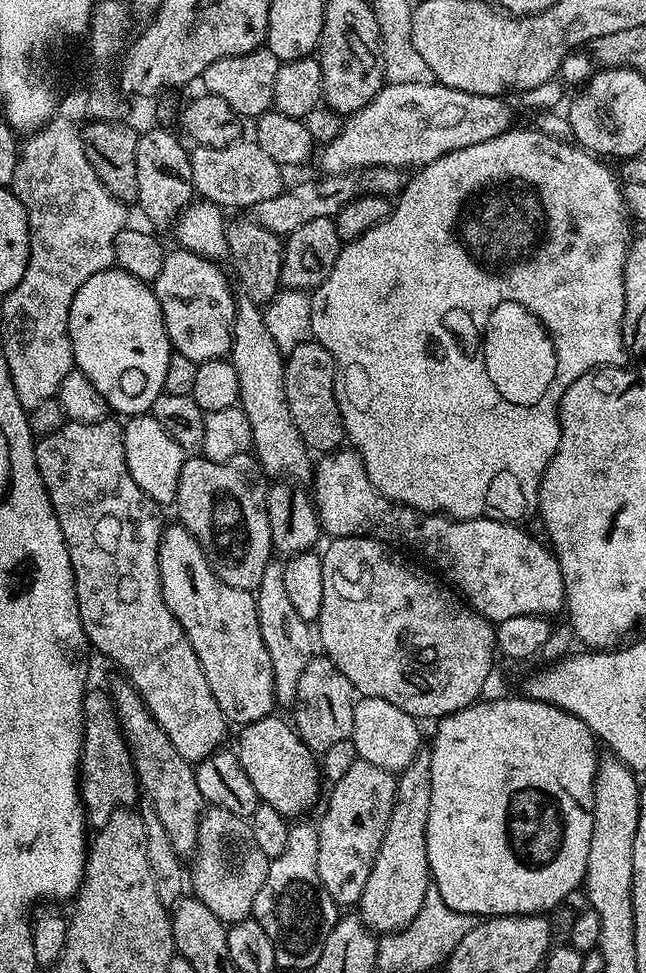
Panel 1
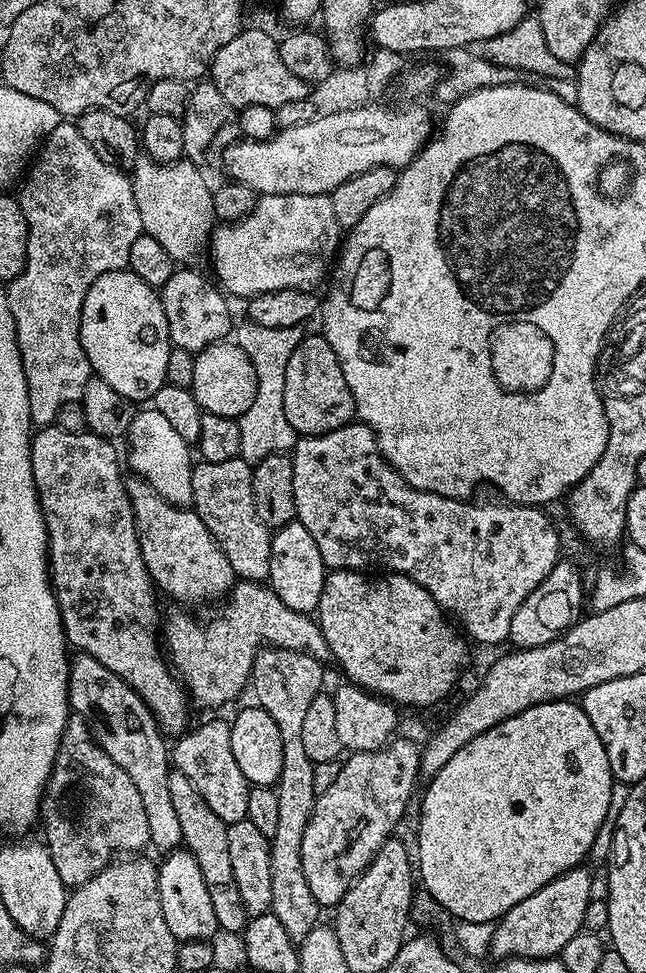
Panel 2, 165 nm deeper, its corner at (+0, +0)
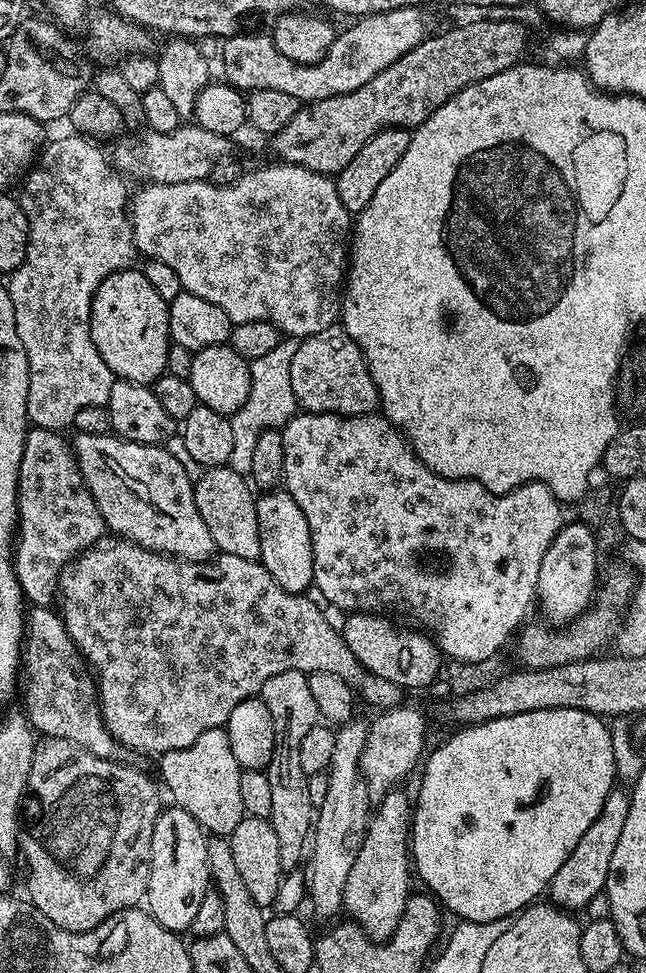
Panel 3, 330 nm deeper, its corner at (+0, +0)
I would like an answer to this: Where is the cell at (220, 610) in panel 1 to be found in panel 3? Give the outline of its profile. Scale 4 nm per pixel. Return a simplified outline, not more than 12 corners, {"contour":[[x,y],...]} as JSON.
{"contour":[[79,434],[109,533],[177,560],[217,551],[179,455]]}

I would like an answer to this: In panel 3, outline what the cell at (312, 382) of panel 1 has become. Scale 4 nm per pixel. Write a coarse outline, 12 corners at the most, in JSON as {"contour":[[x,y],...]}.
{"contour":[[339,323],[300,340],[290,390],[305,412],[381,407],[362,350]]}

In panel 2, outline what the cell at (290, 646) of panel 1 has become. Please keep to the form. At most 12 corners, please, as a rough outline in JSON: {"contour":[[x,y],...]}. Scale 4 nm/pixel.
{"contour":[[265,646],[250,681],[278,726],[278,830],[270,837],[270,911],[297,942],[321,923],[302,874],[316,805],[302,743],[324,667]]}

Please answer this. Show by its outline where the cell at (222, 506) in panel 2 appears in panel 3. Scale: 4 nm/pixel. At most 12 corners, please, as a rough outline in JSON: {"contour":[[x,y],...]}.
{"contour":[[231,466],[195,481],[225,556],[259,560],[257,493]]}

